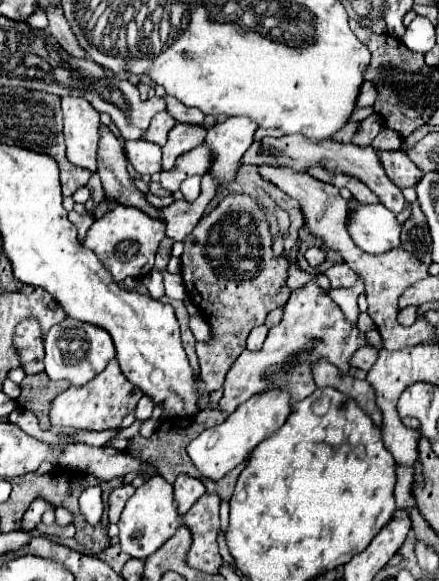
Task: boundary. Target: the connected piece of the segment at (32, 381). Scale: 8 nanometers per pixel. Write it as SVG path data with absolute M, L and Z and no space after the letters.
M45 372L25 376L21 382L21 396L17 398L19 408L35 412L39 418L39 426L43 430L49 428L49 406L57 394L65 390L67 382L53 382Z

